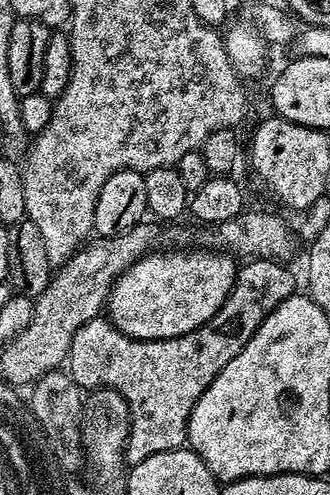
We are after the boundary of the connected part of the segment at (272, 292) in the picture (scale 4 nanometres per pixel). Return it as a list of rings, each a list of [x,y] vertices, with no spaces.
[[[255,258],[246,261],[238,269],[237,279],[233,282],[233,291],[227,300],[197,330],[184,334],[178,338],[164,338],[158,342],[143,342],[139,338],[129,338],[118,330],[108,317],[98,316],[75,332],[75,340],[71,340],[71,348],[67,359],[67,373],[81,388],[104,388],[119,390],[129,405],[129,439],[125,445],[125,461],[132,464],[147,460],[147,456],[155,456],[159,452],[179,450],[186,445],[189,436],[189,417],[193,405],[203,396],[203,392],[239,356],[239,352],[255,336],[255,332],[263,324],[267,315],[275,307],[290,298],[295,292],[293,274],[288,270],[288,265],[271,258]]]

